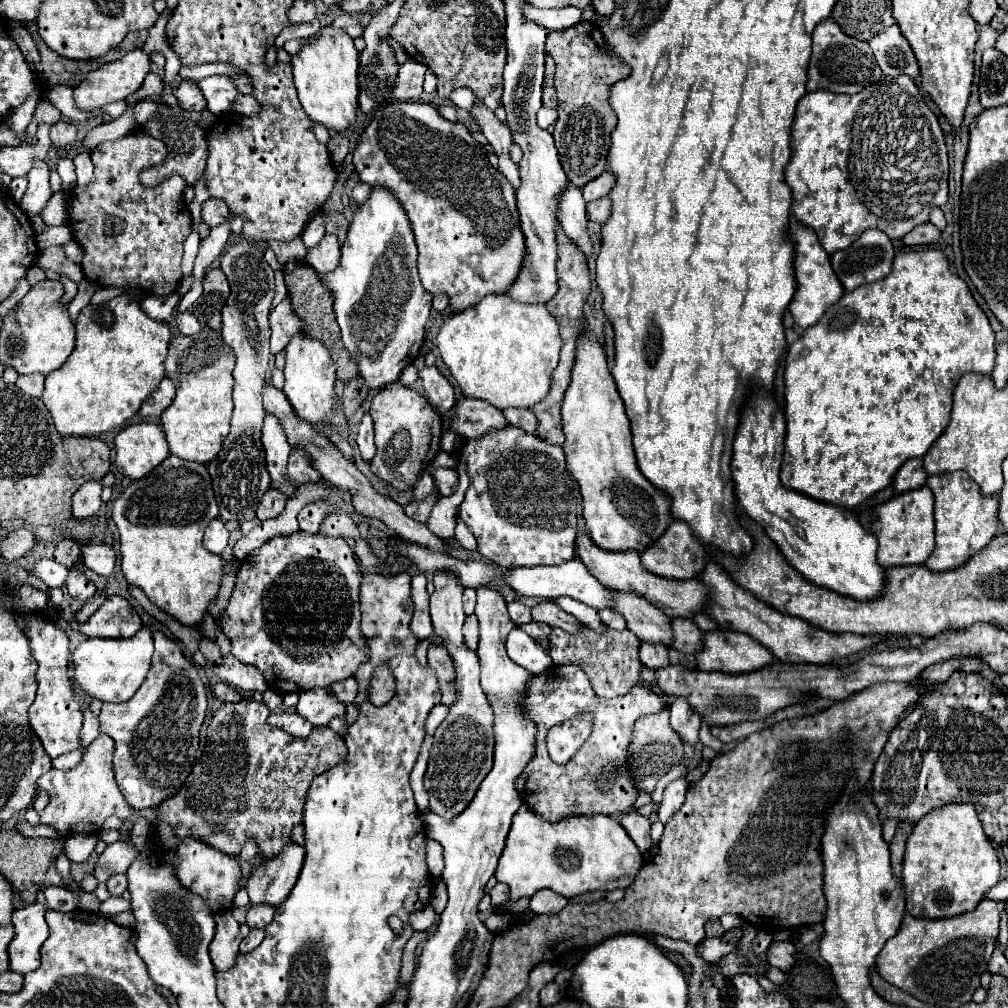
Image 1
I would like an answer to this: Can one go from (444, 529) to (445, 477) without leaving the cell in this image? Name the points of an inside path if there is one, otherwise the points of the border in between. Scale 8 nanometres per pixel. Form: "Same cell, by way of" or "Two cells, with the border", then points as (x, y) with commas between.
Two cells, with the border (439, 496), (450, 496), (458, 488), (459, 476), (457, 471)

